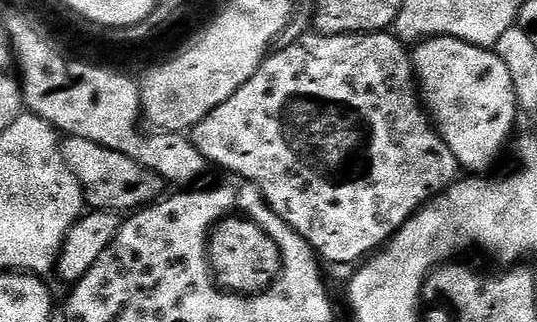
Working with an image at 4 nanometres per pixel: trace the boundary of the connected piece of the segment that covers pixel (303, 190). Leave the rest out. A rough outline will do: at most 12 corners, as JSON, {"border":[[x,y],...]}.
{"border":[[391,31],[276,48],[189,136],[324,262],[459,161]]}

